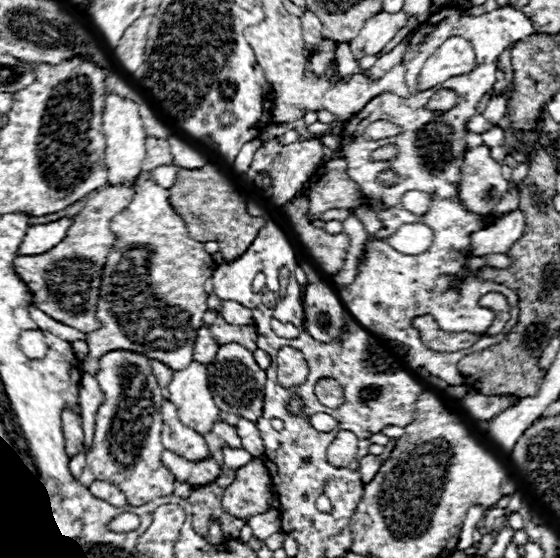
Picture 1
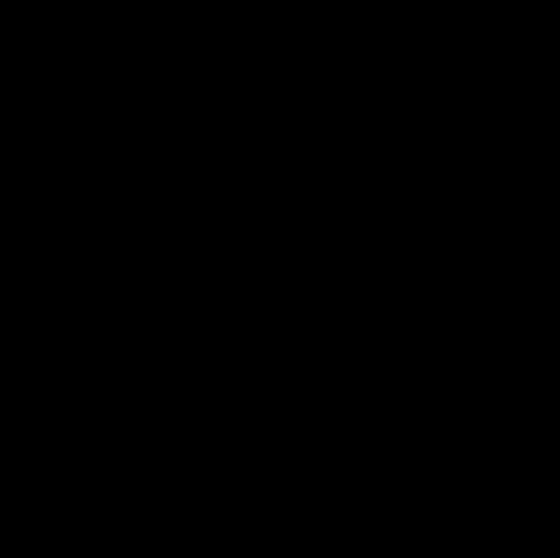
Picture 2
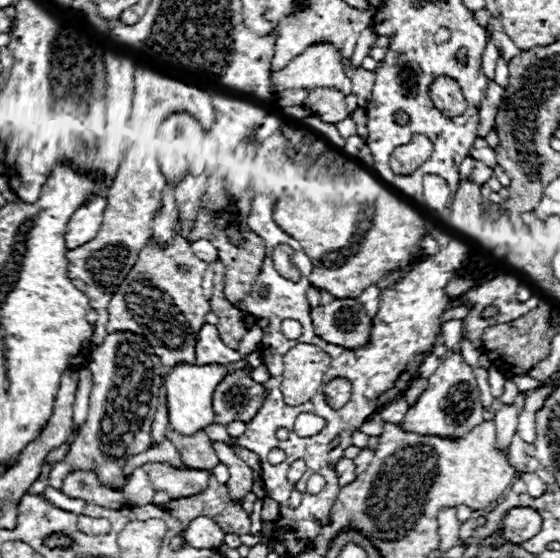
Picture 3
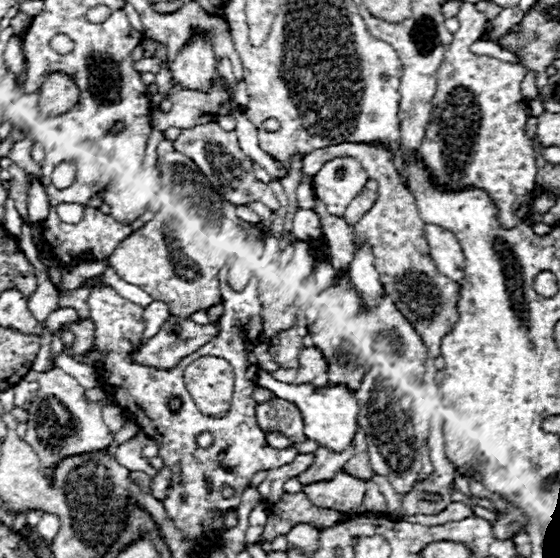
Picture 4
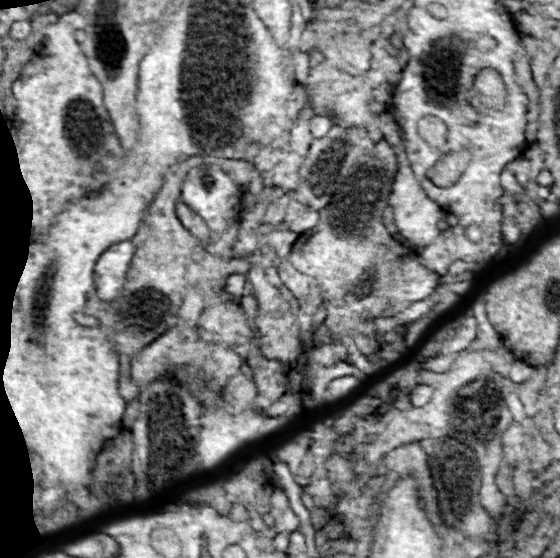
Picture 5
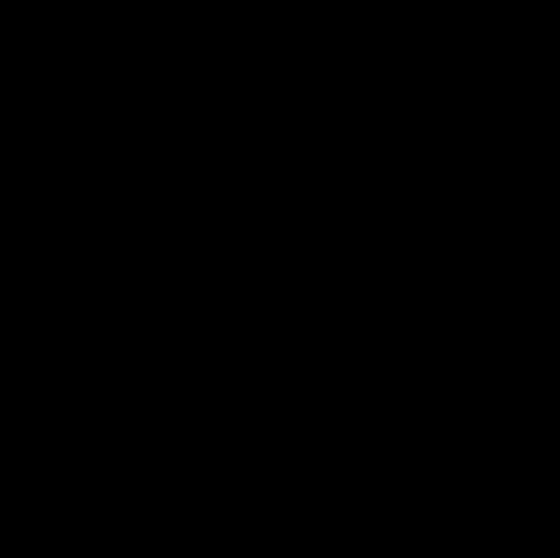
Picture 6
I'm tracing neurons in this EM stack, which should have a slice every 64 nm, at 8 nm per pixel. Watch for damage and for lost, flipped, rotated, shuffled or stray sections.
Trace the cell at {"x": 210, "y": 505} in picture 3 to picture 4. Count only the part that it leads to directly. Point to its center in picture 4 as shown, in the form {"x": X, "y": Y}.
{"x": 293, "y": 508}

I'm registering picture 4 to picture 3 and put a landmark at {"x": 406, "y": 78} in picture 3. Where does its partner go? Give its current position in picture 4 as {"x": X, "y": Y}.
{"x": 105, "y": 85}

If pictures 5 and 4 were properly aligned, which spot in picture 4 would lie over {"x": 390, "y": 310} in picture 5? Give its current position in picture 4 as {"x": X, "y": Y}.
{"x": 157, "y": 294}

